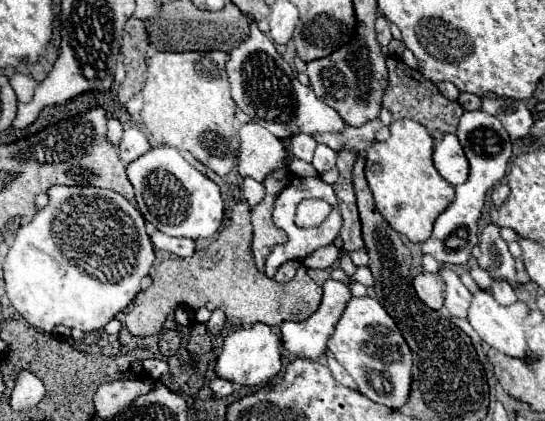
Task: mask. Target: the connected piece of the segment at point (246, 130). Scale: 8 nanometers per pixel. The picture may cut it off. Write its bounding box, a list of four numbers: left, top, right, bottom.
[240,123,288,181]

